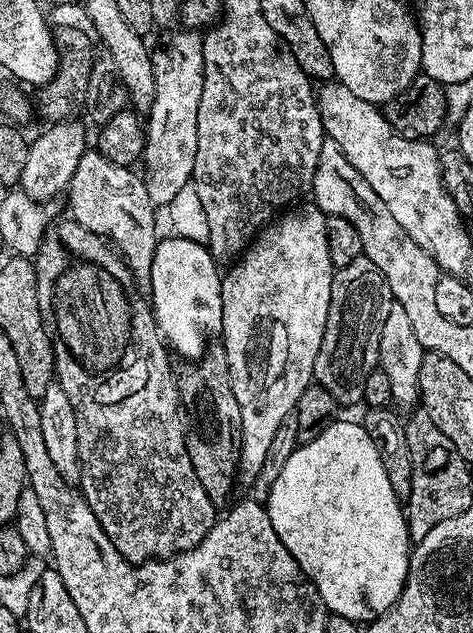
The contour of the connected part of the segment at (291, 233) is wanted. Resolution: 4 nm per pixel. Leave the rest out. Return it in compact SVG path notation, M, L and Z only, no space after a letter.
M305 201L295 204L286 212L283 212L278 218L269 222L252 240L245 252L239 256L239 259L225 272L220 281L222 289L222 342L224 352L230 361L230 385L234 389L234 398L238 401L238 409L242 409L242 445L240 446L240 475L253 475L259 477L262 469L266 465L266 449L270 449L270 440L274 433L278 433L278 425L287 415L293 414L302 397L302 393L307 387L313 386L314 380L314 361L318 357L318 349L322 345L322 333L326 329L326 317L330 309L330 285L334 268L332 258L329 253L328 241L328 222L327 216L315 202Z

